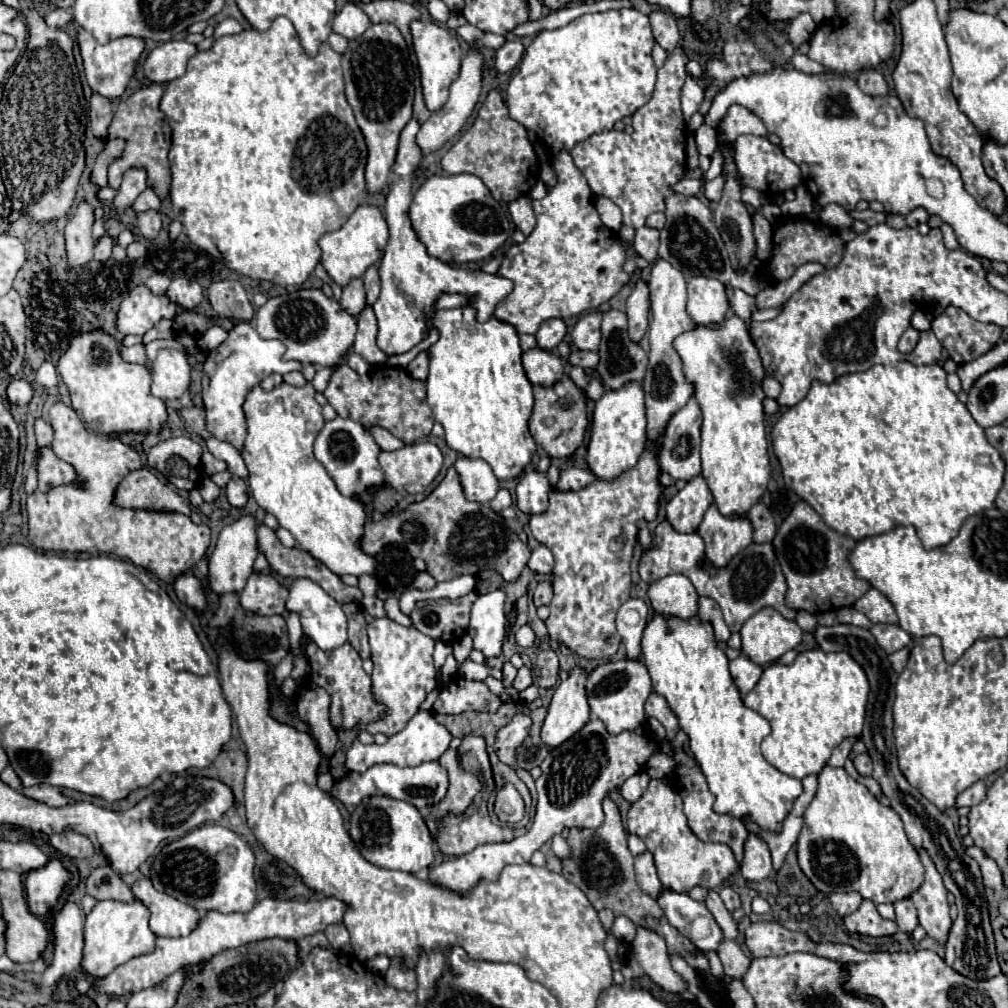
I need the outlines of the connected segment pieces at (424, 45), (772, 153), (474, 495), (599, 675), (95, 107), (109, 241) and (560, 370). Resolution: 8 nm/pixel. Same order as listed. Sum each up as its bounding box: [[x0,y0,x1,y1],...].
[[411,21,461,111],[735,135,801,197],[455,457,499,503],[587,659,651,735],[89,95,113,141],[95,235,113,261],[523,347,565,387]]

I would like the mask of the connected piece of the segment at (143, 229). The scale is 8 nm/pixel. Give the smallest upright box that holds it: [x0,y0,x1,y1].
[137,209,161,239]

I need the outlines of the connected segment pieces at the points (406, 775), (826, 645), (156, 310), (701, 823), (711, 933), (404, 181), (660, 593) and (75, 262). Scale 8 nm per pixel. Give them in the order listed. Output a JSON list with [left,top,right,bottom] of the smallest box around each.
[[331,761,449,813],[813,623,1001,979],[117,285,177,335],[673,755,749,861],[657,889,723,953],[373,119,513,355],[647,573,699,619],[65,201,93,271]]

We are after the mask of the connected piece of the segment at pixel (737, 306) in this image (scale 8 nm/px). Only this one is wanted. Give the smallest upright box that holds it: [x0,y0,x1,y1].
[733,289,753,325]

